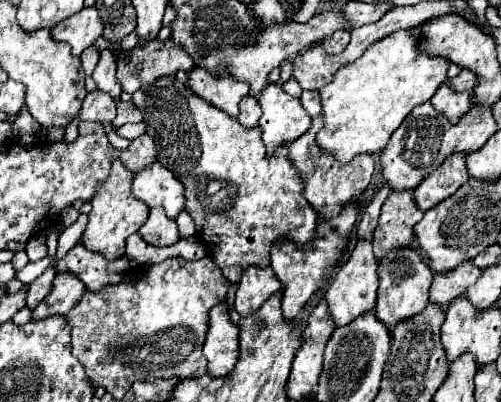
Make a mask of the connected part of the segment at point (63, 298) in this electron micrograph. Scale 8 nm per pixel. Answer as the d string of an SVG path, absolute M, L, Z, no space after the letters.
M56 273L50 294L38 304L38 308L34 308L32 318L46 318L48 314L64 316L78 304L78 298L82 298L82 292L86 292L86 286L82 280L78 280L76 274Z

